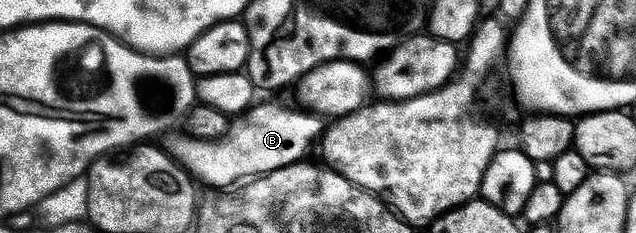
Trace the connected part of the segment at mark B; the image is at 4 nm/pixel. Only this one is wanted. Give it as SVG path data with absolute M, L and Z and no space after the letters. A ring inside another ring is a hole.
M260 103L240 116L224 139L194 138L193 143L177 139L173 144L168 144L169 154L202 184L205 182L209 187L217 187L213 189L229 189L258 175L269 175L273 171L302 162L308 156L305 154L309 146L316 139L318 142L322 138L322 116L305 109L292 111L277 103Z

